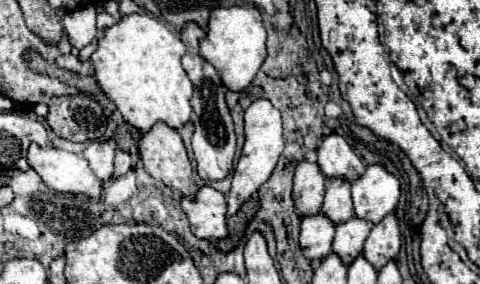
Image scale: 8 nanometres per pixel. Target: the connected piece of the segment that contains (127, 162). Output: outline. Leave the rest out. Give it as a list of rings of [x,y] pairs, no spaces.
[[[116,150],[114,157],[113,177],[120,177],[126,174],[130,168],[132,168],[130,154],[126,154],[126,152],[122,152],[122,150]]]

